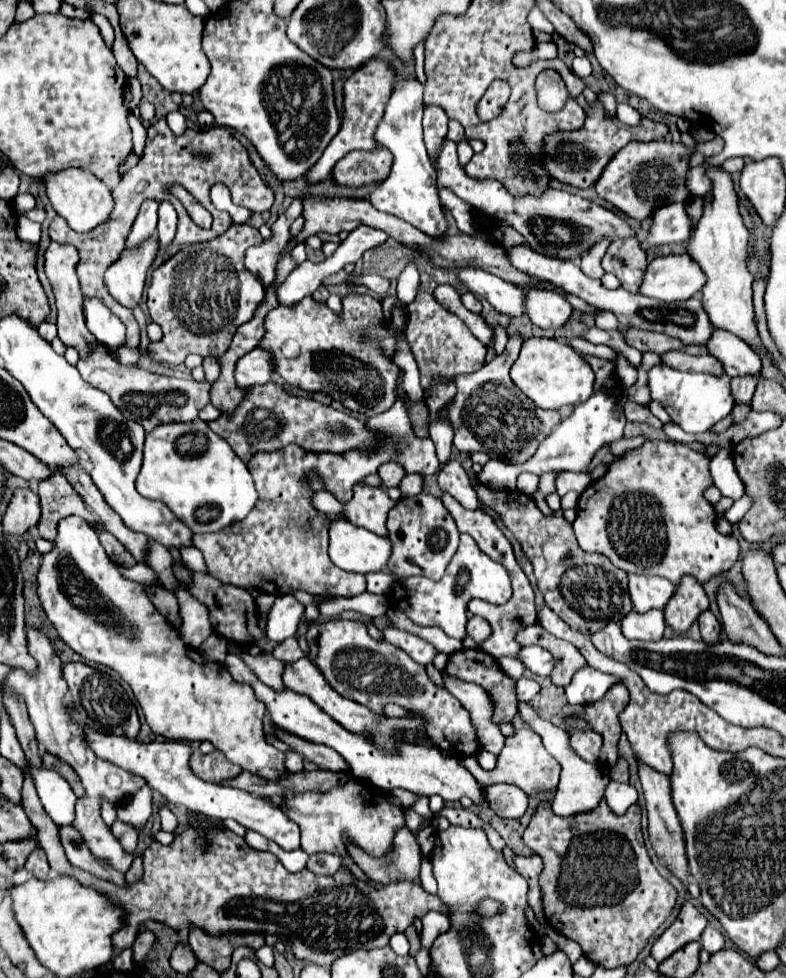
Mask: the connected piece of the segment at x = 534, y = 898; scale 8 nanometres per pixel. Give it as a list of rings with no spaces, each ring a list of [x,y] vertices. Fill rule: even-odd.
[[[537,854],[530,856],[513,855],[513,863],[516,871],[529,882],[529,906],[535,912],[535,918],[541,926],[547,926],[547,920],[543,916],[541,894],[539,894],[539,872],[543,869],[541,857]]]

